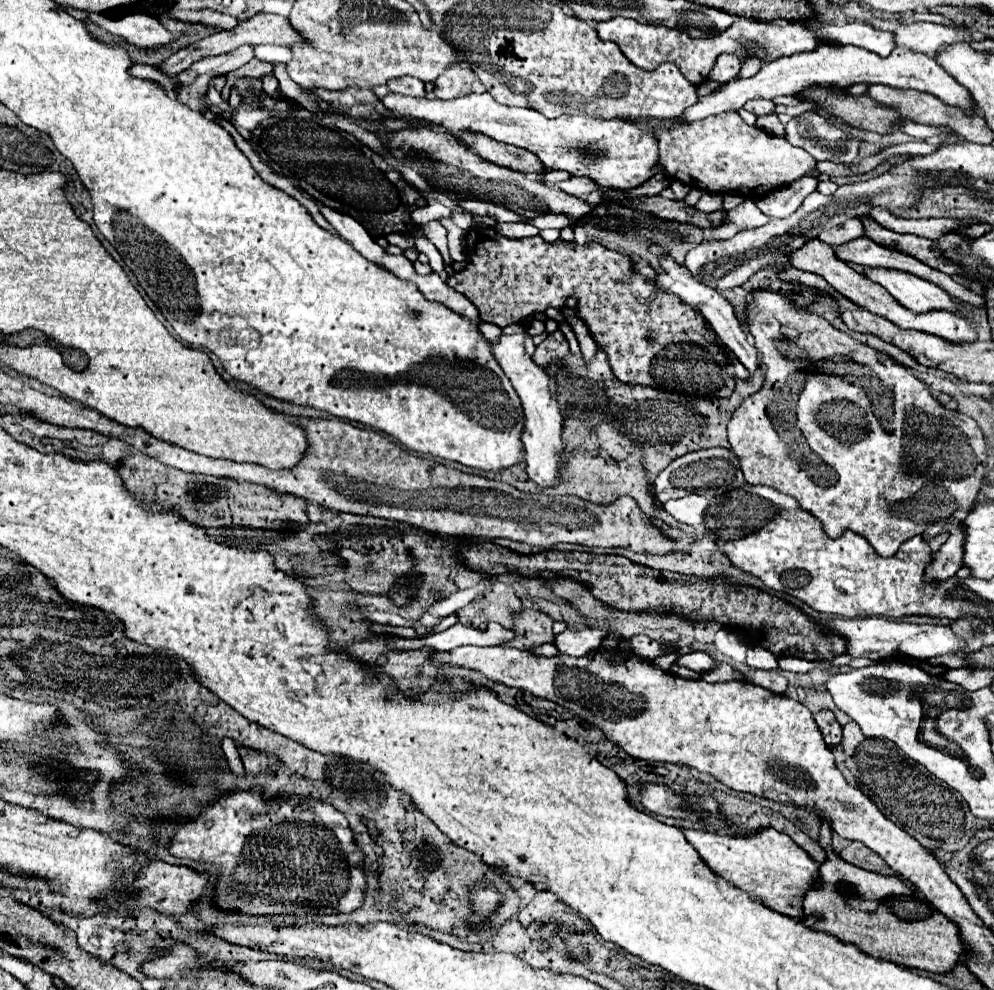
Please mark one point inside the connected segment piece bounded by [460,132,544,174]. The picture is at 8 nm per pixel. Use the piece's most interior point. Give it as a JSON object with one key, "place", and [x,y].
{"place":[506,154]}

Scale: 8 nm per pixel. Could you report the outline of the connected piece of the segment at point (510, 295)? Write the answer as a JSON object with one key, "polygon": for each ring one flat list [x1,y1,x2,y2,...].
{"polygon":[[472,226,468,234,468,256,466,267,448,276,446,282,464,294,480,310,484,322,492,322,500,328,512,322,522,322,534,312,544,312,546,308,562,308,566,298,574,296,578,300,578,316,588,324,594,340,606,350,610,358,612,372,618,380,626,384,656,386,660,390,686,392,694,396,720,396,728,398,734,390,734,380,726,372,728,358,716,342,716,334,704,322,694,308,678,300,674,294,664,294,656,290,650,280,634,274,630,270,630,258,614,250,604,248,598,242,576,244,576,242,544,242,540,236,532,238,504,238,494,228]]}

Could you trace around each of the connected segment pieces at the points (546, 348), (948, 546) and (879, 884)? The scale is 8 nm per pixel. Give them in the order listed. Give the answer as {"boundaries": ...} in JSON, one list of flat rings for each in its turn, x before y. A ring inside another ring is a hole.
{"boundaries":[[[560,330,548,334,548,338,540,346,536,346,536,352,534,352,532,358,538,366,548,366,548,362,552,362,552,360,566,364,566,360,568,360,568,342,566,342,564,334]],[[960,524,950,538,942,544,942,548,934,554,932,564,928,566,928,572,936,576,938,580,946,580,954,576,962,568,962,558,964,558,964,538,966,538,966,528]],[[836,852,828,854,826,862,820,864,820,872,816,876,814,888,810,888,802,902,804,908,804,924,818,932,826,932,836,936,840,942,856,944,856,948,892,960,906,968,922,968,928,972,948,972,964,954,962,940,958,936,958,928,954,922,946,920,928,900,924,900,918,892,906,886,902,880,894,876,882,876,868,870,862,870,854,864,844,862]]]}

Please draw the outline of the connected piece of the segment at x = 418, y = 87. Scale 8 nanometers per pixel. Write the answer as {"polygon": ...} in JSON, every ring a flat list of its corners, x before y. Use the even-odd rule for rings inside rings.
{"polygon":[[400,76,400,78,396,78,396,80,388,80,388,82,386,82,386,88,388,88,390,92,414,96,414,98,426,98,424,82,412,78,412,76]]}

